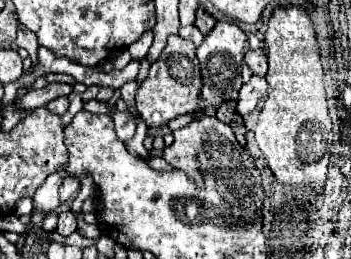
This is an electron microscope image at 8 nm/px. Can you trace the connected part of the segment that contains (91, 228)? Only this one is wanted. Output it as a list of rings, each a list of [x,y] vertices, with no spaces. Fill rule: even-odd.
[[[80,212],[76,217],[77,224],[78,224],[77,231],[82,236],[92,238],[92,239],[100,236],[100,234],[102,233],[102,232],[100,232],[100,228],[97,225],[86,223],[83,219],[83,216],[84,216],[84,214],[82,212]]]

